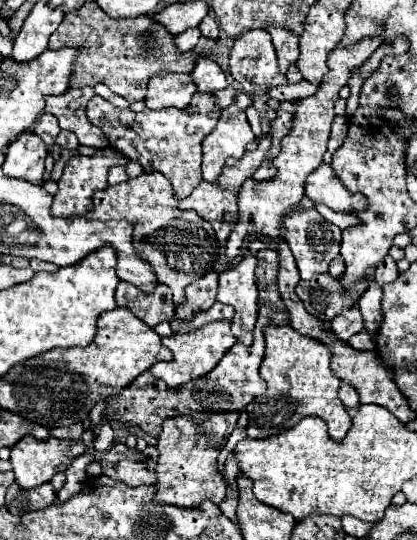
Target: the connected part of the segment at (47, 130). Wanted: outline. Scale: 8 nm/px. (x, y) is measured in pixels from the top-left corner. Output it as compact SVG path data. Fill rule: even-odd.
M43 114L43 116L37 120L33 132L35 132L43 142L45 142L47 148L51 148L51 146L55 144L57 134L61 132L61 128L59 128L59 124L55 122L55 118L53 118L51 114Z

